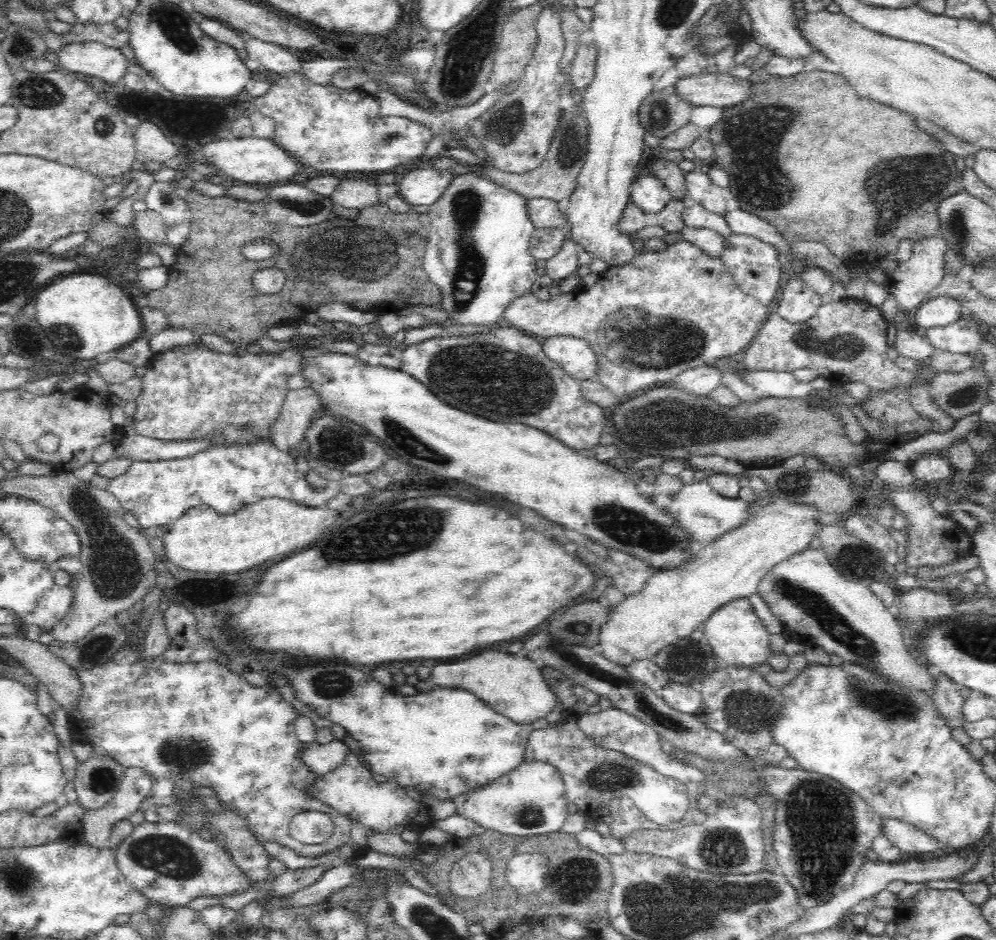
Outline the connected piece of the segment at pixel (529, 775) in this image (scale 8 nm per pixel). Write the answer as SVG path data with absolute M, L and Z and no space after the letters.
M526 759L512 772L485 784L483 787L464 793L451 800L457 808L457 814L473 820L476 824L506 836L530 836L530 834L548 834L561 830L566 820L568 802L561 774L550 763L541 763Z

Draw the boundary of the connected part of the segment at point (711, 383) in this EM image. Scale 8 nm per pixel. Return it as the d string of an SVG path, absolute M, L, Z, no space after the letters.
M700 366L682 372L668 380L667 384L678 387L682 392L704 398L721 385L723 372L718 366Z

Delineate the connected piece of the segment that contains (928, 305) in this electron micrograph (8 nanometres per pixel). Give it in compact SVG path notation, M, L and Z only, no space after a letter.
M948 295L927 300L915 310L916 324L922 332L925 329L943 327L956 322L962 315L961 301Z

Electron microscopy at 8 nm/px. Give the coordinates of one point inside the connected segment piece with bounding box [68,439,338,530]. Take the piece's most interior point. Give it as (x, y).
(227, 478)

